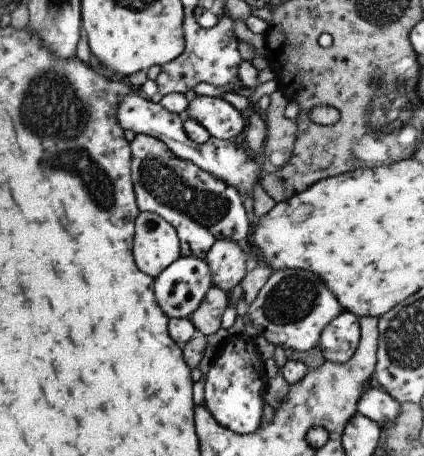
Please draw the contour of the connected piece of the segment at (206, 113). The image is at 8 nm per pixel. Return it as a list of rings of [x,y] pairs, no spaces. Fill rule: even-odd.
[[[196,96],[185,111],[191,120],[205,127],[212,137],[221,140],[230,140],[246,128],[247,120],[221,97]]]

